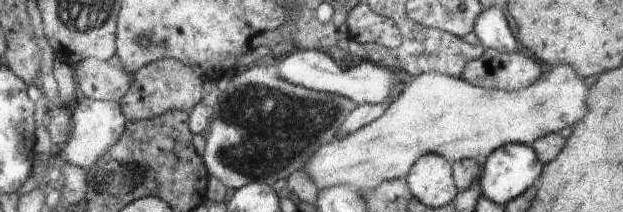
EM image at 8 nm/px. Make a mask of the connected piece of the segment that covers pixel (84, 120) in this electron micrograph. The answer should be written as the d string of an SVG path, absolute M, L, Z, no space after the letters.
M90 98L81 99L75 105L73 113L71 113L69 139L58 153L60 163L67 161L71 165L89 171L119 141L127 123L126 118L121 112L120 105L116 102Z

